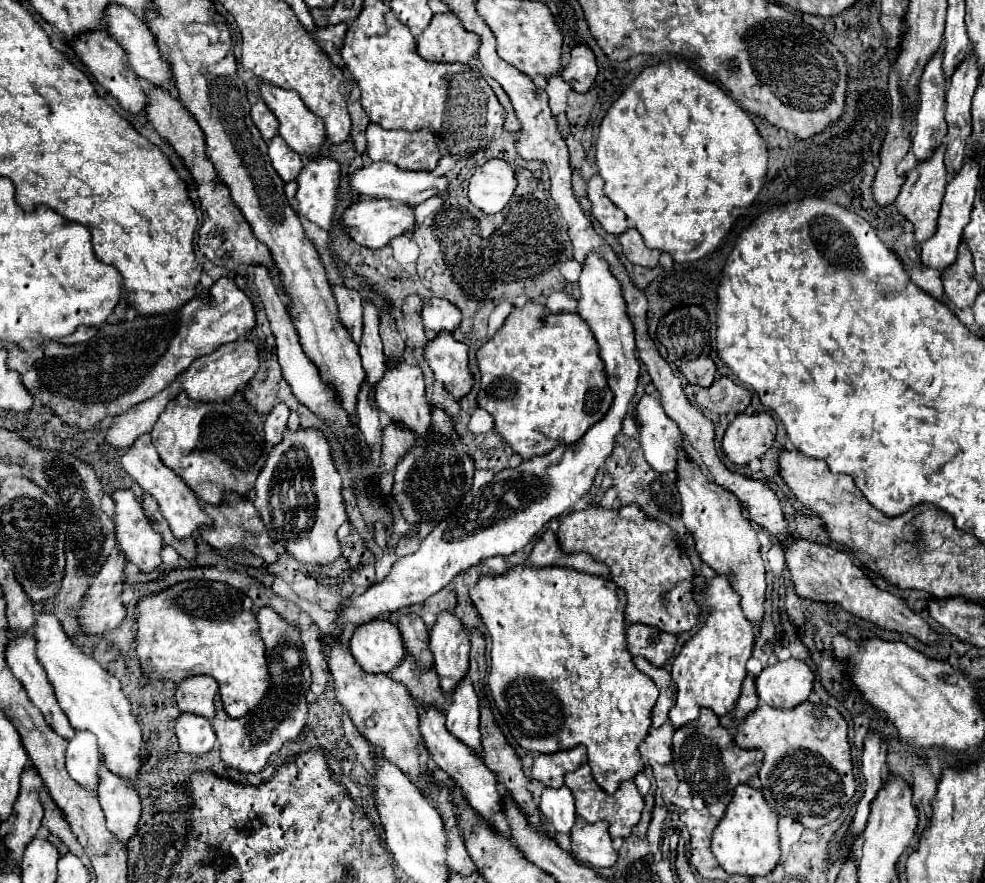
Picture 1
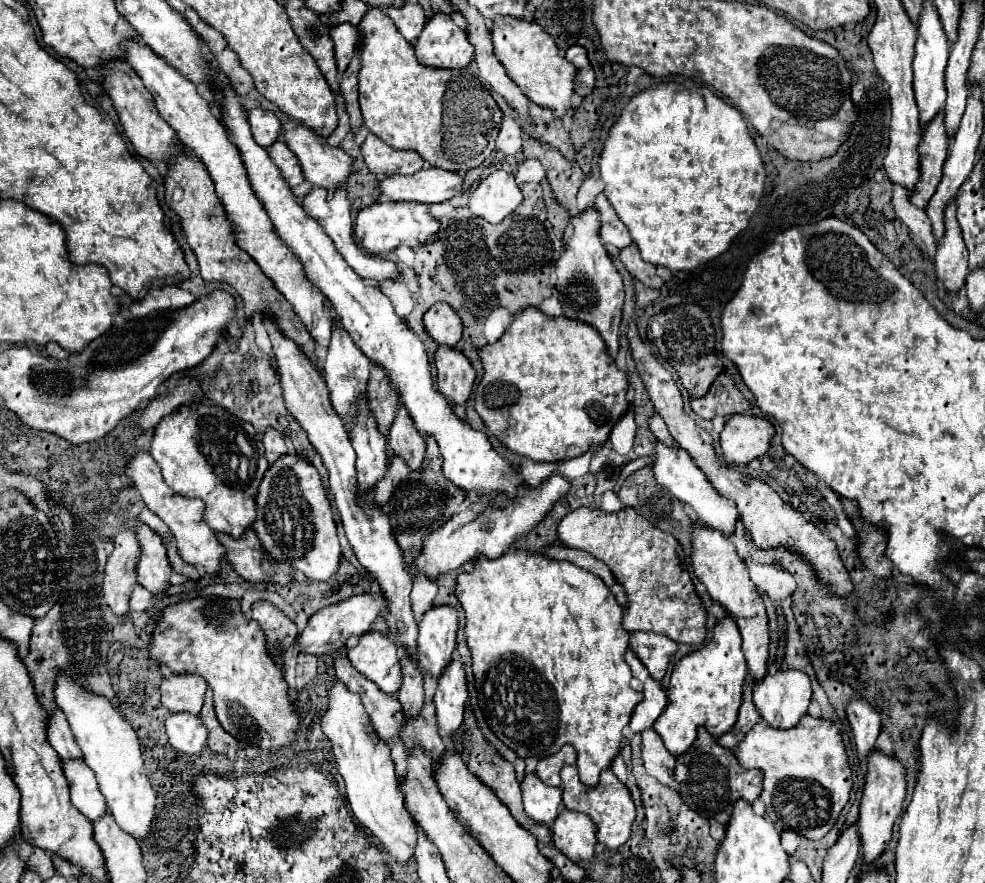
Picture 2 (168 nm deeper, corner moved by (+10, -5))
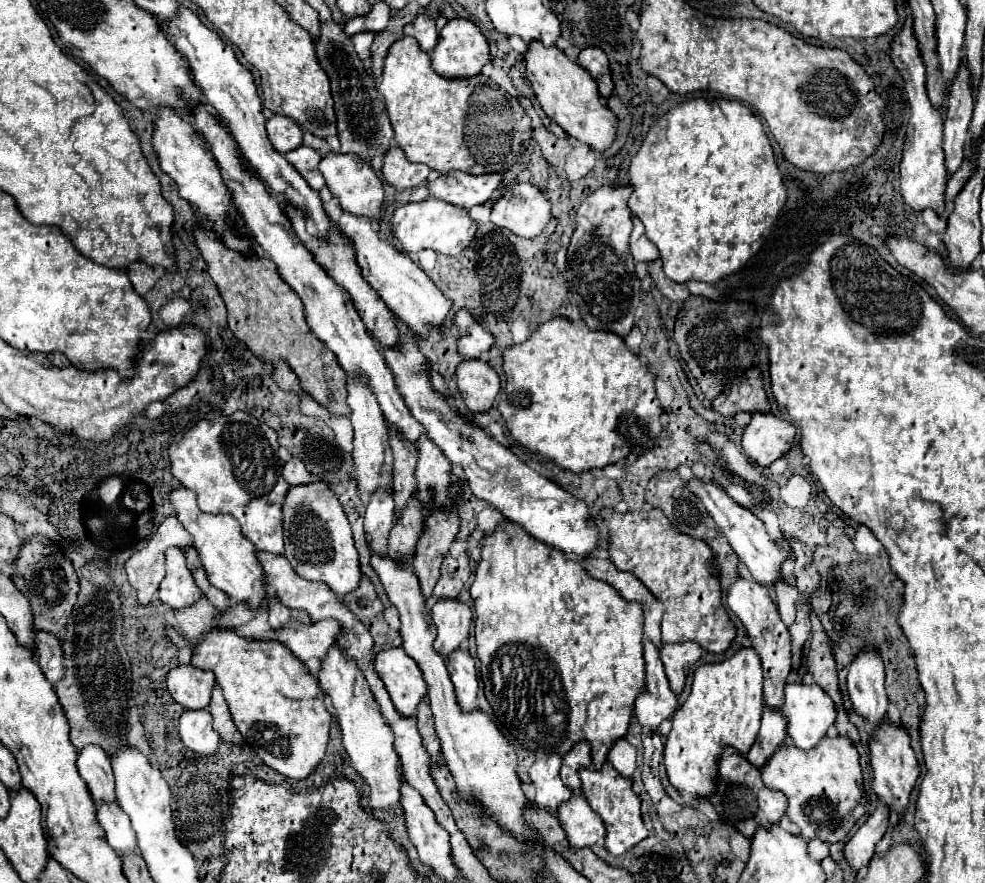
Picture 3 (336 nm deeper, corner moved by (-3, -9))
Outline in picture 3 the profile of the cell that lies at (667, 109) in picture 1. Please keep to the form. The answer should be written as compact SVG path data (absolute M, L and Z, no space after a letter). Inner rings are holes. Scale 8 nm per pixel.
M695 97L673 105L653 121L629 165L627 185L633 193L627 205L645 225L645 235L657 245L665 275L677 283L687 279L717 283L725 275L737 273L763 247L787 201L781 171L757 115L733 99L714 102Z

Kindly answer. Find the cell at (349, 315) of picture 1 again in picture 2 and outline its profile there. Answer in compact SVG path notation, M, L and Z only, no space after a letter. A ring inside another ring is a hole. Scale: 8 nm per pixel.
M336 329L332 335L332 343L328 349L328 357L324 361L324 379L326 379L326 387L330 391L330 401L334 411L342 417L346 427L352 427L354 423L354 403L366 393L366 383L368 383L368 371L370 371L370 361L368 357L356 347L356 343L352 341L352 337L344 331L344 329Z

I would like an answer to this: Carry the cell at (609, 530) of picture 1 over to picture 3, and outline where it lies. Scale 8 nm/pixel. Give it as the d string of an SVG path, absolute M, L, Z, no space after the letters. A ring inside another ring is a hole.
M603 509L601 517L609 527L611 561L617 565L617 569L633 573L665 607L661 633L667 645L661 645L659 653L671 689L679 695L689 669L699 661L703 649L721 653L731 645L735 637L735 627L721 603L719 581L711 569L713 551L705 541L693 539L673 529L661 509L637 513L615 513L613 509Z

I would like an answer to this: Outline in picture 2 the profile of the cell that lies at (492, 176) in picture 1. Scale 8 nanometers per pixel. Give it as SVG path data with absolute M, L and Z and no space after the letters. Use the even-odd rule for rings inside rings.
M496 171L480 185L470 197L470 211L488 223L500 223L504 221L516 207L520 207L524 201L522 191L518 189L514 175L506 171Z

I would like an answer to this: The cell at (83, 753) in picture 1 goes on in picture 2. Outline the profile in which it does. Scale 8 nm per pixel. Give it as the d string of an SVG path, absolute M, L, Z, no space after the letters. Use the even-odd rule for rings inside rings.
M64 761L64 775L70 783L70 797L72 805L88 819L88 821L98 821L108 813L104 795L98 789L96 777L92 769L84 761Z

